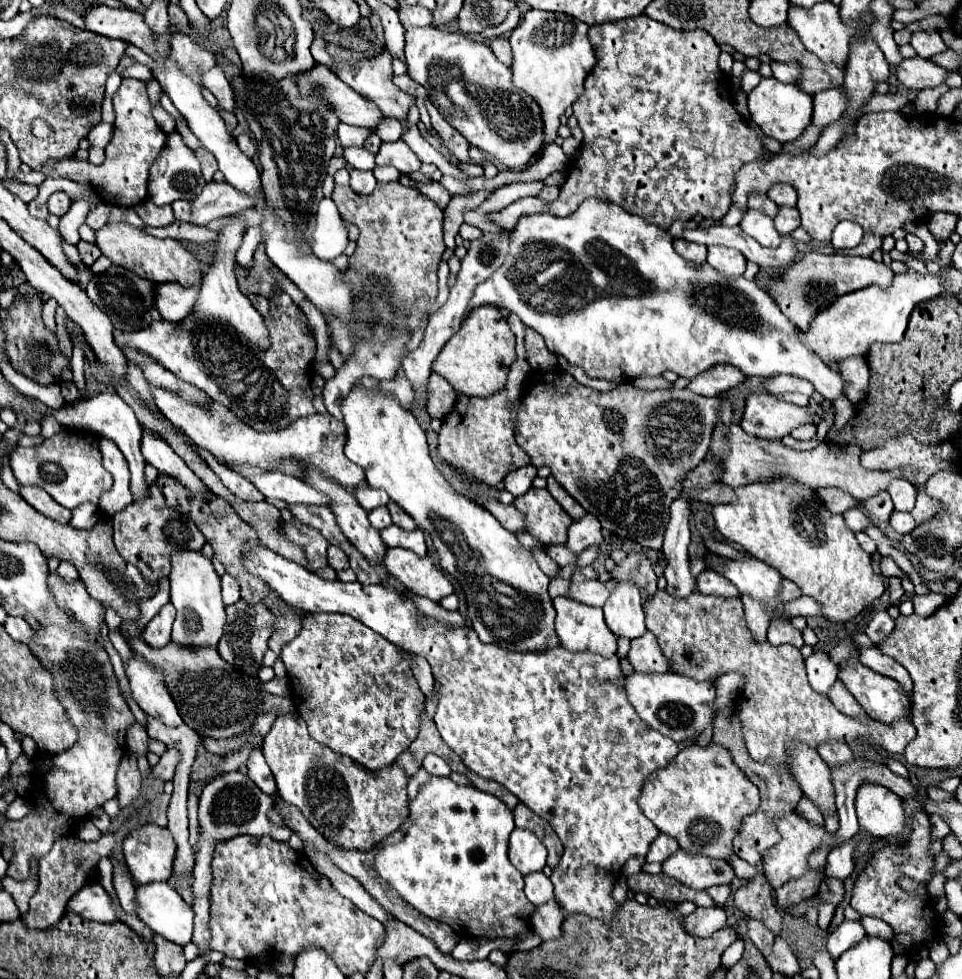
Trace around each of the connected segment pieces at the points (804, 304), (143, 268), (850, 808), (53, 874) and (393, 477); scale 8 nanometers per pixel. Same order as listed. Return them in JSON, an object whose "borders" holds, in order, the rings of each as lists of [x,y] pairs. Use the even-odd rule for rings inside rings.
{"borders":[[[[806,252],[802,260],[794,262],[780,278],[770,280],[770,292],[776,298],[776,304],[780,310],[788,316],[788,320],[798,326],[806,328],[812,318],[830,306],[838,296],[866,288],[866,286],[880,286],[888,288],[892,284],[894,272],[884,262],[874,262],[872,258],[862,256],[842,256],[842,254],[818,254],[818,252]]],[[[108,224],[96,230],[96,246],[106,258],[112,260],[112,264],[128,268],[130,272],[136,272],[138,276],[144,276],[146,280],[152,282],[178,282],[188,288],[188,286],[198,286],[202,280],[200,262],[178,240],[170,240],[170,238],[158,240],[146,234],[144,230],[128,224]]],[[[854,758],[850,764],[844,764],[844,766],[834,766],[832,768],[832,784],[834,784],[834,790],[836,790],[836,806],[838,806],[838,818],[840,818],[840,828],[836,832],[836,838],[838,838],[838,844],[850,840],[856,832],[858,832],[858,820],[856,820],[856,810],[854,810],[854,798],[856,798],[856,790],[862,782],[876,782],[876,784],[882,784],[886,786],[888,790],[892,790],[894,794],[898,794],[900,798],[918,798],[918,792],[916,788],[910,784],[910,780],[902,778],[902,776],[896,776],[894,772],[890,772],[884,764],[876,764],[876,762],[870,762],[870,760],[864,760],[864,758]]],[[[60,838],[54,842],[52,850],[40,860],[40,870],[38,870],[38,890],[36,894],[30,898],[30,908],[26,914],[20,916],[20,920],[28,926],[28,928],[38,928],[38,930],[46,930],[50,926],[54,926],[66,912],[66,902],[70,900],[70,896],[78,890],[74,884],[74,872],[76,872],[76,864],[74,864],[74,856],[72,856],[72,838]]],[[[354,386],[350,394],[342,402],[342,414],[344,424],[348,430],[348,442],[346,442],[346,456],[360,468],[364,468],[366,482],[372,488],[384,488],[406,514],[410,514],[418,526],[418,530],[426,532],[432,538],[432,544],[438,552],[438,566],[452,574],[458,584],[462,586],[466,594],[466,606],[468,606],[468,618],[472,622],[472,628],[476,630],[478,638],[482,642],[496,644],[506,650],[516,652],[542,652],[548,648],[560,646],[560,640],[554,632],[554,616],[556,610],[552,608],[552,600],[548,596],[548,584],[550,578],[538,568],[532,554],[516,540],[512,532],[502,528],[502,524],[482,506],[478,506],[474,500],[458,494],[440,474],[436,464],[432,462],[428,454],[426,434],[418,426],[416,418],[400,408],[398,400],[392,396],[378,396],[362,386]],[[502,582],[506,586],[514,588],[514,598],[504,596],[496,590],[496,584]]]]}

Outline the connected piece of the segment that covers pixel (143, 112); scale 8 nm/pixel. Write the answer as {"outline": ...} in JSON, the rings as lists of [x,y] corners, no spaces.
{"outline":[[[124,78],[118,92],[114,94],[114,134],[110,144],[106,146],[106,160],[104,164],[94,165],[89,161],[78,160],[70,156],[68,160],[48,160],[42,174],[48,178],[68,178],[74,182],[90,184],[100,200],[108,206],[126,206],[132,208],[148,196],[148,170],[154,164],[156,156],[166,144],[166,134],[160,130],[156,120],[152,118],[150,100],[146,94],[146,84],[134,78]]]}

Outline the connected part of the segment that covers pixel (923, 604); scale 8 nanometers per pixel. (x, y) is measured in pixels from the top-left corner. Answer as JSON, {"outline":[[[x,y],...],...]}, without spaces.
{"outline":[[[922,594],[922,596],[914,596],[912,602],[914,602],[914,612],[926,618],[944,604],[944,596],[942,594]]]}

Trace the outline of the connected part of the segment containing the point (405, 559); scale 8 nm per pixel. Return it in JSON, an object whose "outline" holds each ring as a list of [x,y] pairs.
{"outline":[[[390,548],[384,556],[384,566],[390,576],[394,576],[408,592],[416,596],[426,596],[440,602],[444,596],[454,592],[446,574],[428,556],[420,558],[404,548]]]}

